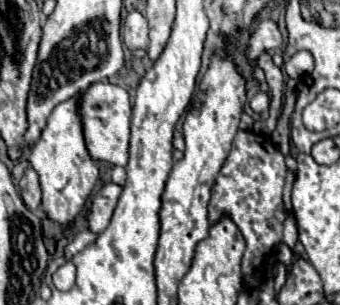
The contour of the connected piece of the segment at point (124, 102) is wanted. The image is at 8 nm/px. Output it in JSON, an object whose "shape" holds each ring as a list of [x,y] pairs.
{"shape":[[[94,82],[78,98],[78,110],[82,114],[84,142],[92,160],[106,160],[114,166],[128,164],[128,140],[130,140],[130,98],[128,92],[110,82]]]}

